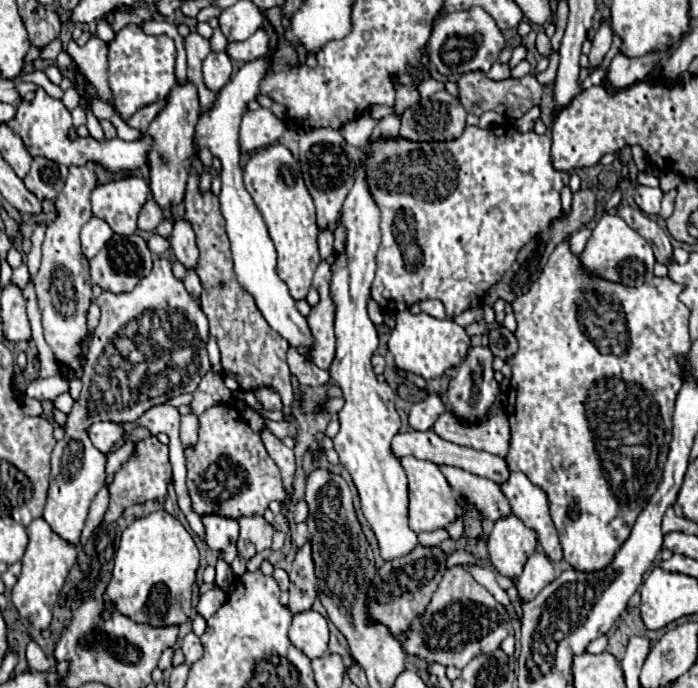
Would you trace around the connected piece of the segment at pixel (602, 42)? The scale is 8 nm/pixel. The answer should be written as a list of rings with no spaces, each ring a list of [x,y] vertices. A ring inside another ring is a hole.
[[[604,22],[604,24],[600,26],[600,30],[594,34],[594,38],[592,38],[592,50],[590,50],[590,54],[588,54],[588,60],[590,60],[588,72],[594,72],[596,68],[600,68],[600,64],[602,64],[602,60],[604,60],[608,48],[610,48],[612,34],[614,34],[614,32],[612,32],[612,28],[610,28],[606,22]]]

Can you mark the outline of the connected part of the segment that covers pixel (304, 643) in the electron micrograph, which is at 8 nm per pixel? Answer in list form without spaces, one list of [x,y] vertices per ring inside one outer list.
[[[316,610],[296,614],[290,626],[292,644],[302,650],[310,660],[324,656],[328,648],[328,622]]]

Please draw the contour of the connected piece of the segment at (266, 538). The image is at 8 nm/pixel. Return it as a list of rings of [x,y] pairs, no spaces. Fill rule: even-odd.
[[[242,516],[238,518],[240,524],[240,538],[238,538],[238,552],[244,558],[252,558],[254,552],[258,553],[268,548],[271,536],[275,529],[263,516]]]

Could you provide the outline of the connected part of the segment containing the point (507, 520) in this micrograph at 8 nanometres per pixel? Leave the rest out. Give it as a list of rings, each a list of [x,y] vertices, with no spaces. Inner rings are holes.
[[[502,516],[488,536],[488,554],[500,574],[518,578],[528,556],[536,550],[538,534],[516,516]]]

